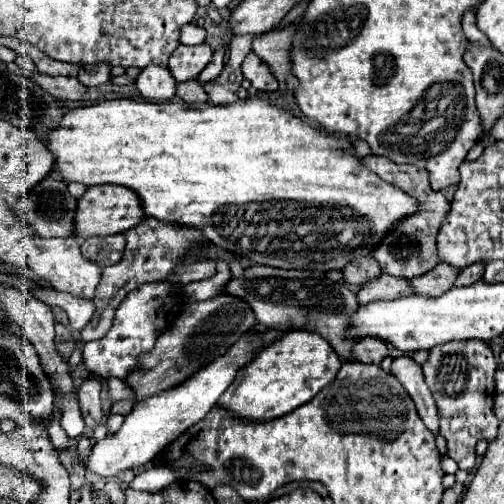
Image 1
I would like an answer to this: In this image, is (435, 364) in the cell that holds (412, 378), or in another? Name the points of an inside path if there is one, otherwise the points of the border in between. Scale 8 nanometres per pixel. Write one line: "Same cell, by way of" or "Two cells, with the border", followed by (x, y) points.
Two cells, with the border (422, 366), (424, 379), (434, 396), (437, 407), (439, 434)

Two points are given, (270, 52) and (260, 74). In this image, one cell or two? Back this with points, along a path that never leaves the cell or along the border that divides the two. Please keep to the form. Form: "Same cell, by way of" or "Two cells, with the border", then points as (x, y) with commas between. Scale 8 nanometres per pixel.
Two cells, with the border (253, 52), (262, 61), (265, 61), (265, 64), (269, 65), (271, 72), (276, 76), (279, 83), (278, 92)

